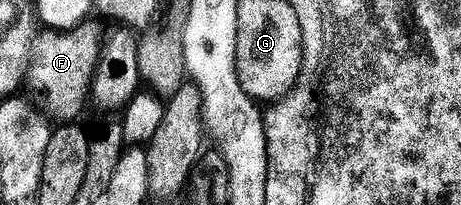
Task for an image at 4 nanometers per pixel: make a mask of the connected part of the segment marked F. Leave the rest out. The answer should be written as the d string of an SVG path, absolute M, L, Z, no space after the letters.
M91 22L81 23L69 32L45 30L38 35L33 43L33 53L29 55L27 88L34 92L32 95L39 101L40 107L54 121L76 121L77 115L84 110L85 99L87 102L91 96L102 47L101 28Z

